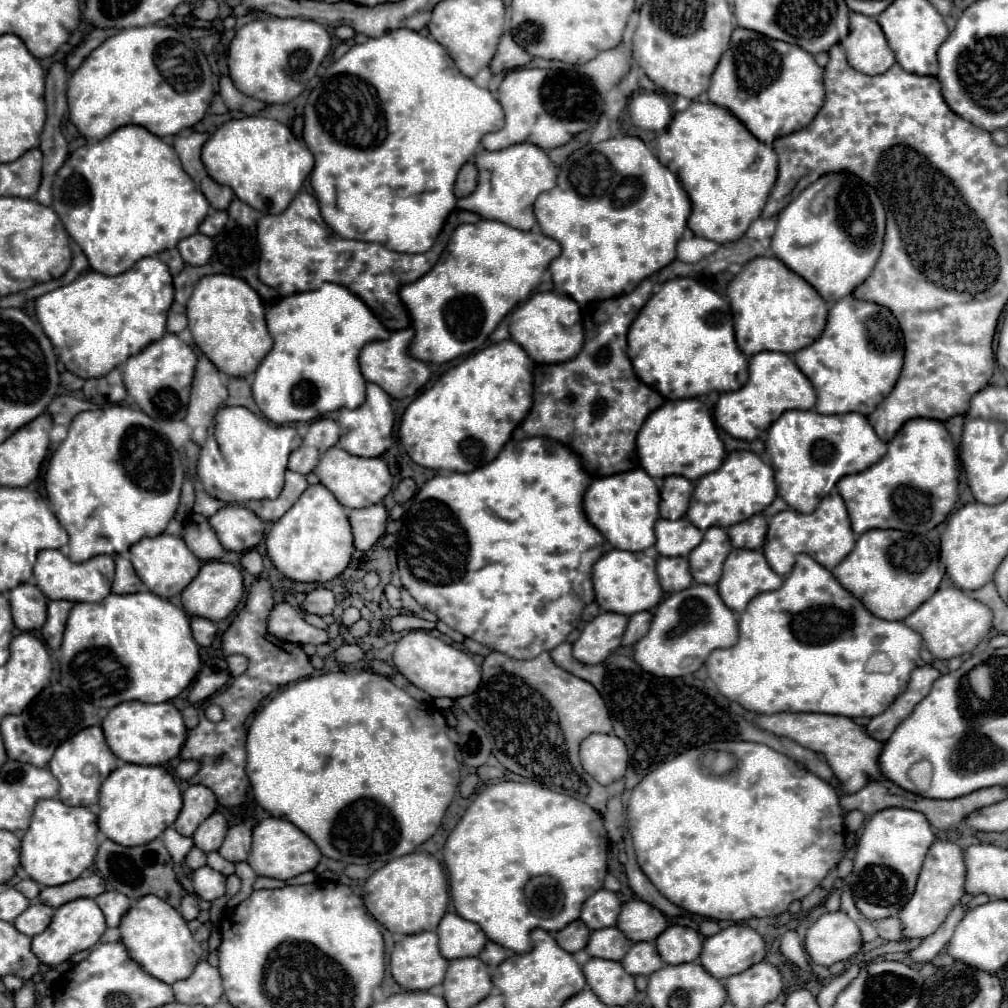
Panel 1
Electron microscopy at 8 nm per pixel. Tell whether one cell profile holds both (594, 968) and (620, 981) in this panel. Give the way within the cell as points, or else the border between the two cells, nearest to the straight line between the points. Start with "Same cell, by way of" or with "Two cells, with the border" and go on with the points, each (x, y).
Same cell, by way of (606, 976)

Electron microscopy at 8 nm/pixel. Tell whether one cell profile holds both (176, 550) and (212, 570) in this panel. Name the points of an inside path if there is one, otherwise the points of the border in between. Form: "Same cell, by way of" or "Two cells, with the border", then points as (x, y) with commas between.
Two cells, with the border (178, 598), (180, 594), (187, 588), (187, 585), (190, 585), (191, 581), (195, 579), (197, 573), (199, 573), (199, 569), (202, 567), (202, 562)

